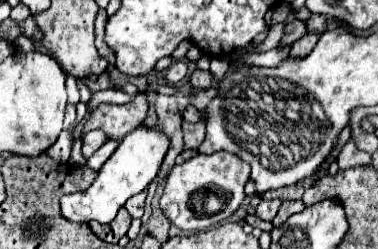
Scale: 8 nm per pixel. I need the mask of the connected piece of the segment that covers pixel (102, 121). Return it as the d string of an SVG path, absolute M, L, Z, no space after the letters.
M138 93L136 99L126 105L102 103L90 113L84 131L102 129L110 139L122 141L130 131L134 131L146 119L146 111L148 111L148 101L144 93Z

